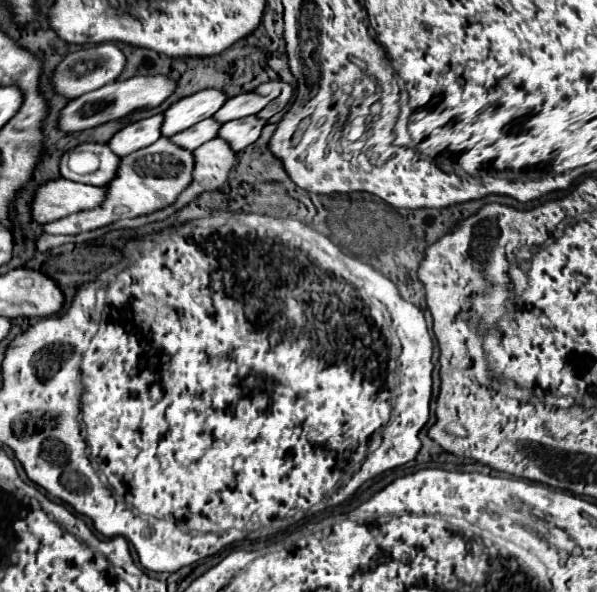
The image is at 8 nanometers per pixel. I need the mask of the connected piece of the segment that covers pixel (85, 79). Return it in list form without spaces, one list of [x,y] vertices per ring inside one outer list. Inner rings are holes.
[[[97,44],[97,46],[81,48],[81,50],[67,54],[63,58],[63,62],[49,76],[49,84],[53,86],[53,90],[59,96],[65,96],[67,100],[71,100],[71,98],[77,98],[85,92],[97,90],[97,88],[113,82],[121,74],[123,66],[125,66],[125,56],[115,44]]]

